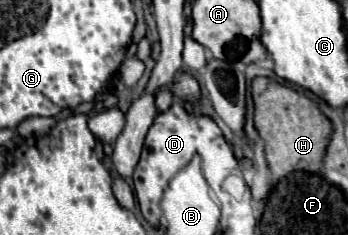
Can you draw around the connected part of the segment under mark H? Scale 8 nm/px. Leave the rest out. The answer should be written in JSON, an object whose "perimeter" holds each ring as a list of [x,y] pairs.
{"perimeter":[[[256,77],[252,81],[252,97],[256,105],[254,125],[266,143],[266,161],[270,165],[272,185],[276,185],[292,171],[318,173],[322,169],[322,161],[332,135],[332,123],[320,111],[320,107],[310,97],[266,77]]]}

